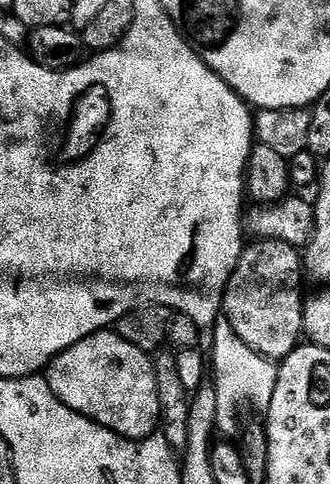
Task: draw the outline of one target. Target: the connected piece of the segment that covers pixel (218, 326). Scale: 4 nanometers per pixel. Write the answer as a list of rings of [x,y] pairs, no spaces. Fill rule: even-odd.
[[[219,321],[212,328],[214,334],[214,359],[218,362],[218,421],[223,436],[230,437],[238,427],[238,410],[251,403],[254,407],[265,409],[270,406],[272,393],[276,393],[276,381],[278,380],[278,363],[273,359],[265,359],[260,353],[248,349],[240,337],[225,321]]]

